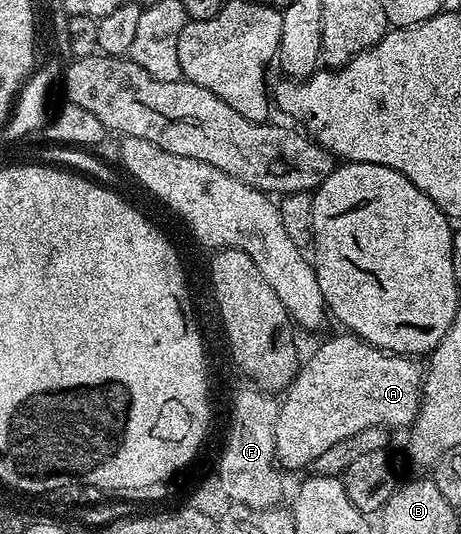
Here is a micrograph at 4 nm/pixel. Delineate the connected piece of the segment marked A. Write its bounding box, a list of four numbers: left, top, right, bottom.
[274,332,422,471]

